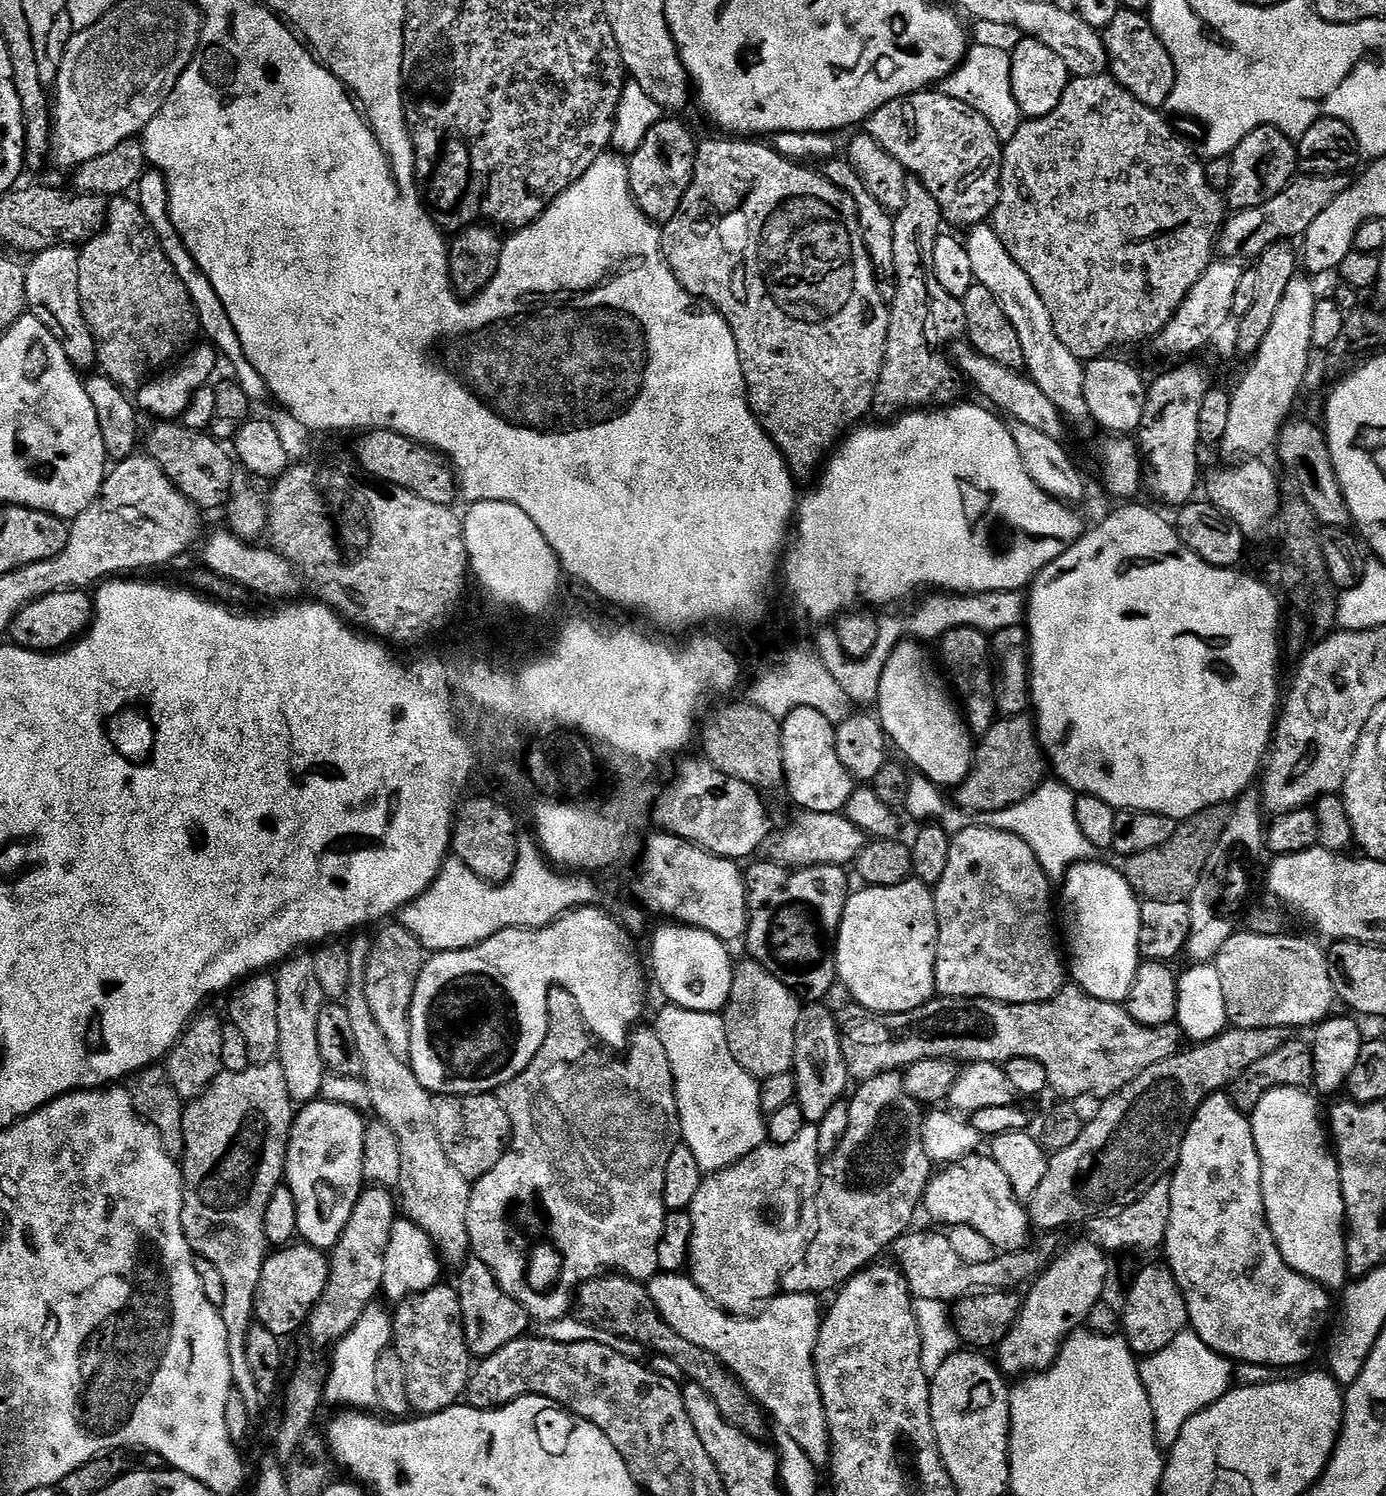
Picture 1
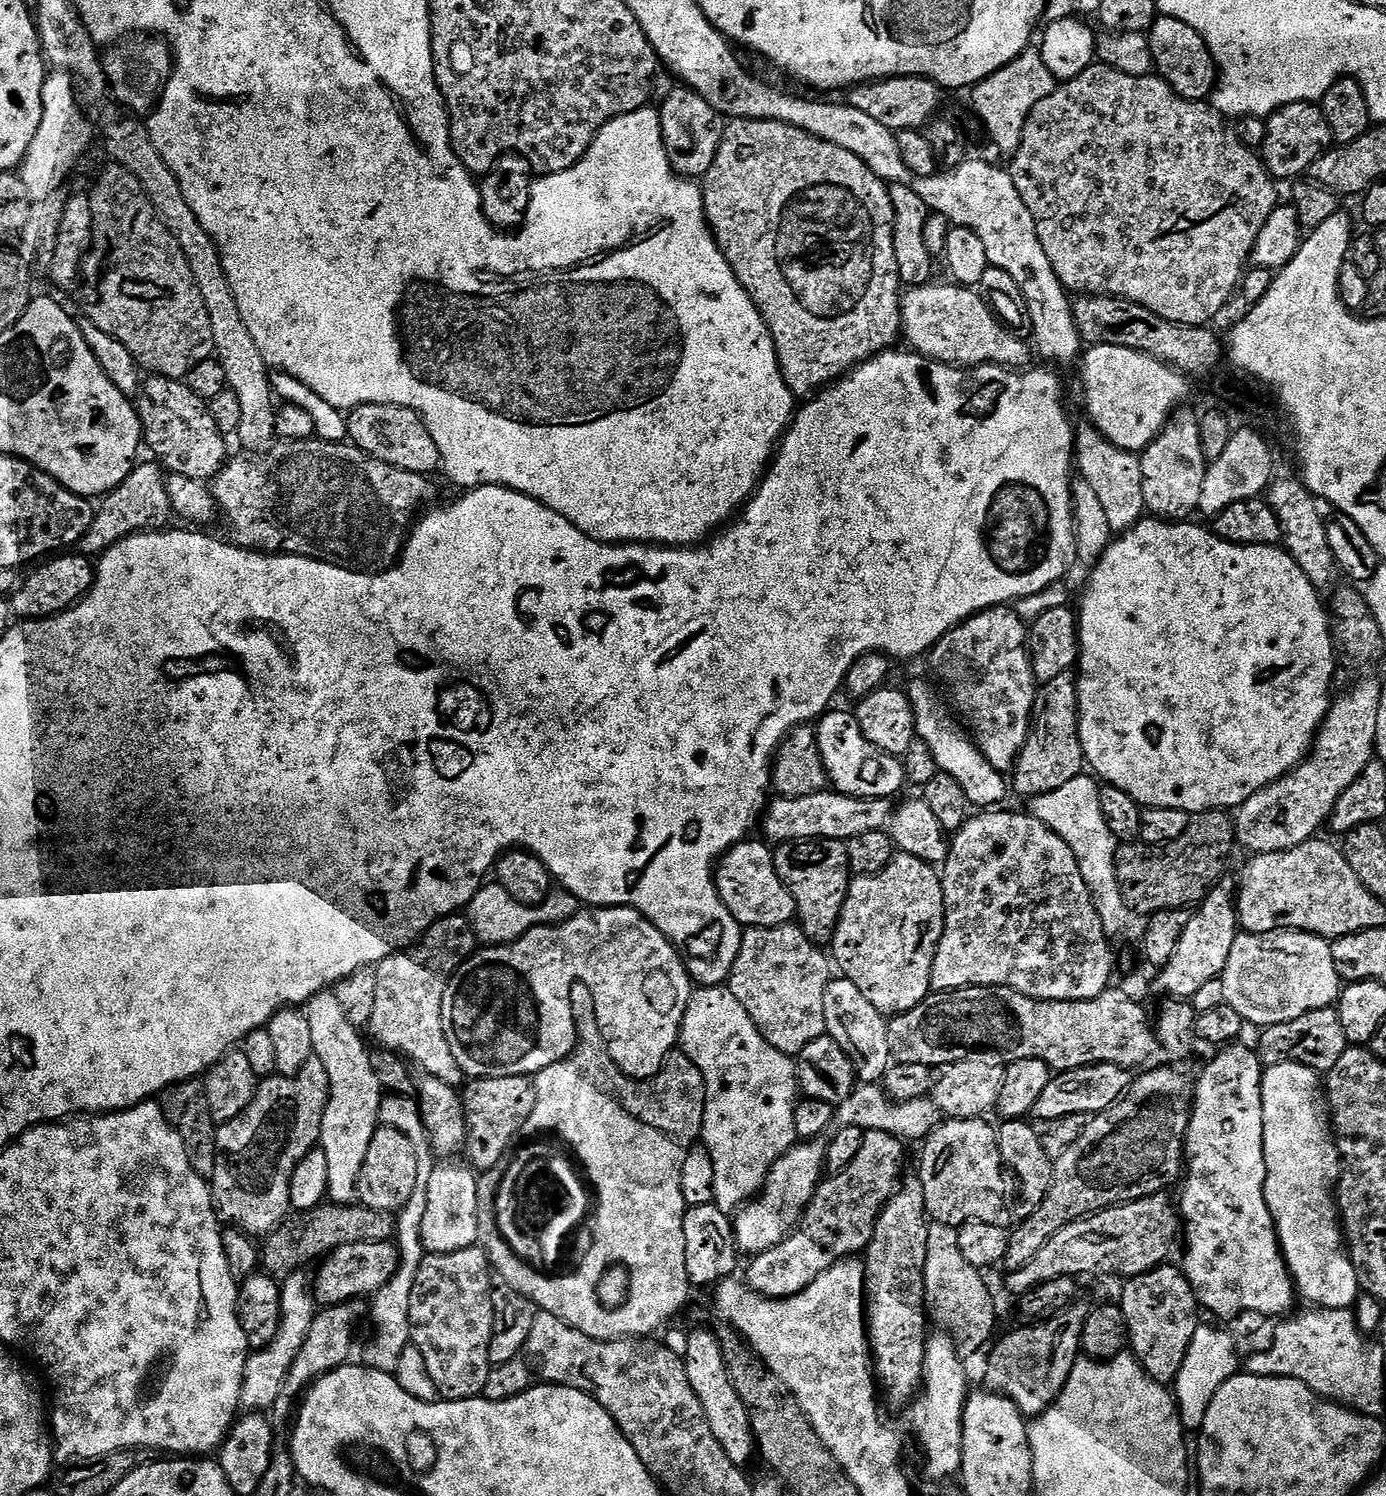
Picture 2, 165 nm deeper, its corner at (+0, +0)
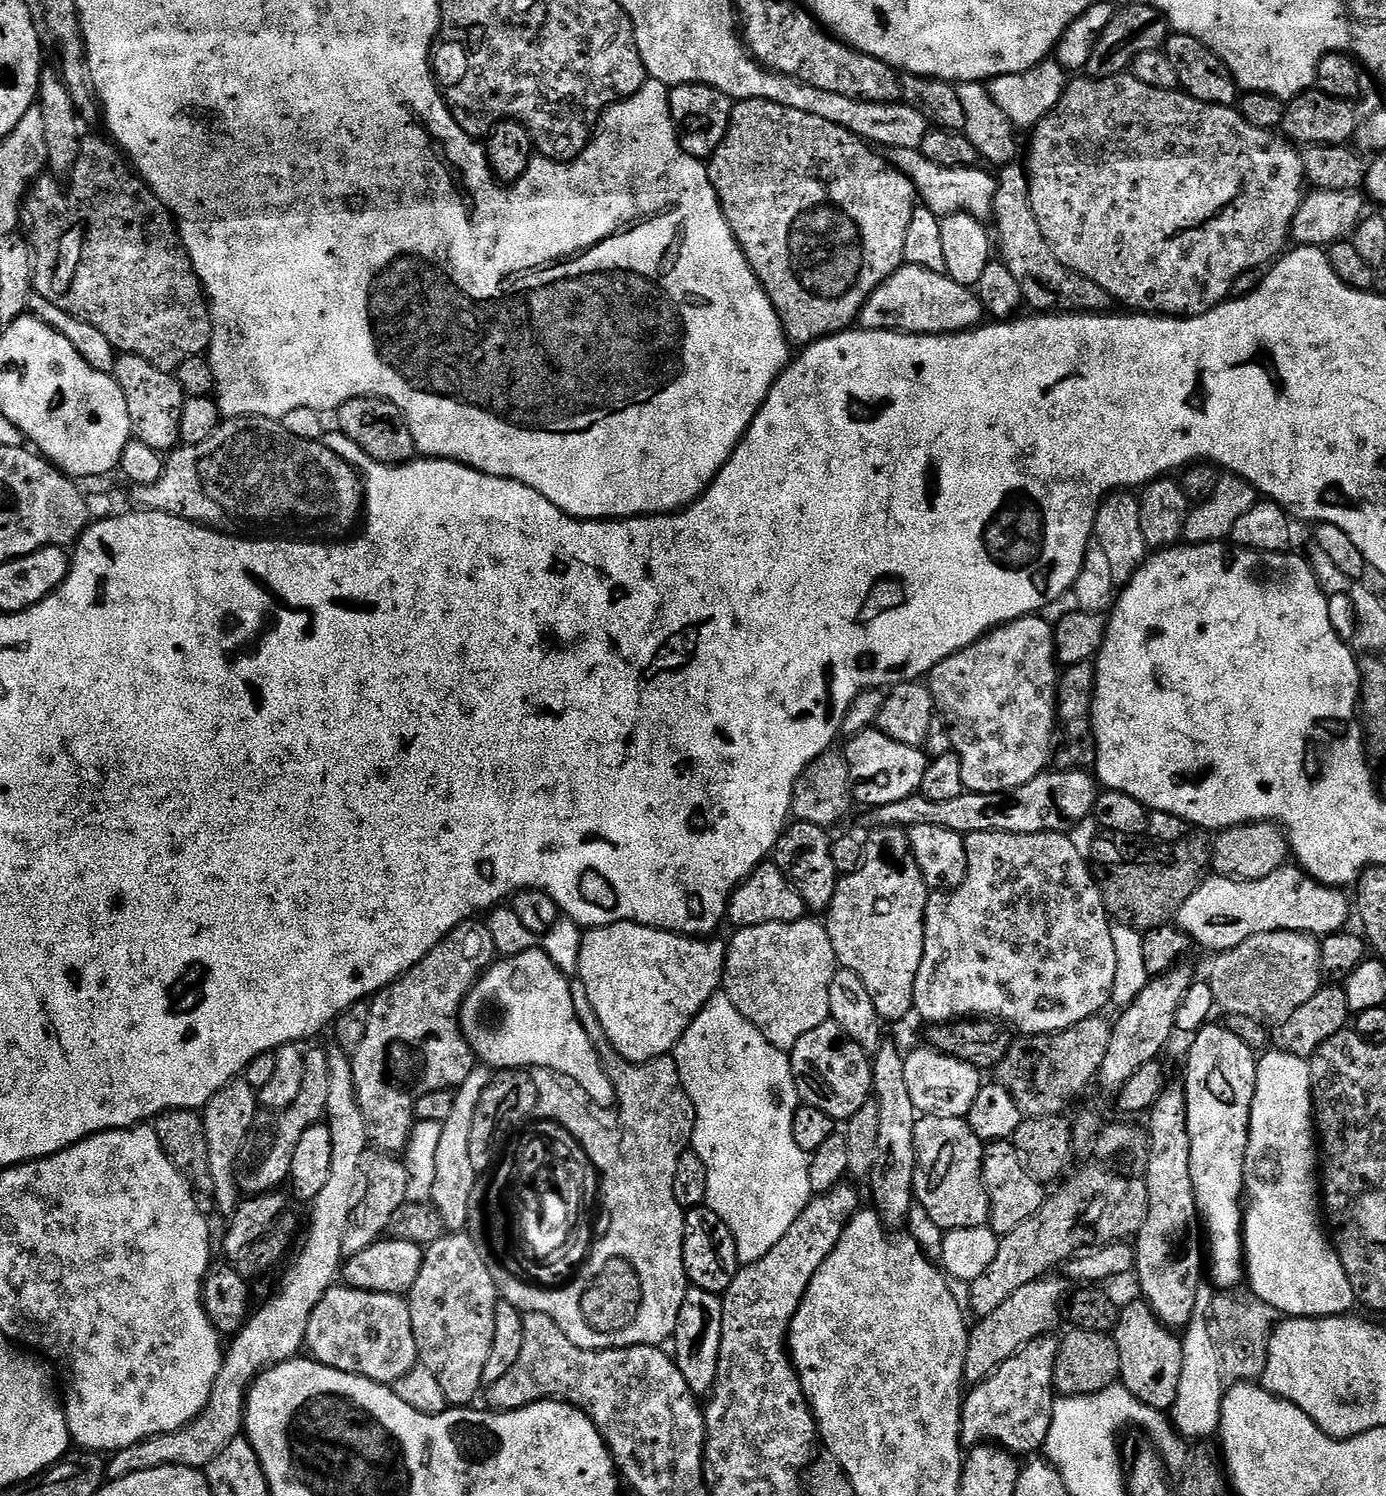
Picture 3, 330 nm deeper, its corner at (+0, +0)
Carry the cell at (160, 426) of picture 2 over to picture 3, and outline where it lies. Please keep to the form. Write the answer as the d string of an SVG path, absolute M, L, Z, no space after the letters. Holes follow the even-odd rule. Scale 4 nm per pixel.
M120 354L116 357L114 379L126 398L133 437L159 454L171 453L180 444L180 419L186 399L175 375L158 370L158 366L141 356Z

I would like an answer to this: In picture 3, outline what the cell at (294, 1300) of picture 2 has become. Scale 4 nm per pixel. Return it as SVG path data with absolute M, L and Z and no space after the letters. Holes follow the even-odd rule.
M332 1046L327 1049L327 1061L330 1062L330 1091L327 1102L326 1123L330 1130L330 1135L334 1138L334 1154L331 1156L330 1178L323 1188L322 1194L311 1201L312 1217L306 1220L306 1232L308 1237L299 1245L294 1259L287 1265L288 1273L284 1276L284 1281L280 1284L280 1289L276 1292L276 1297L269 1304L264 1304L260 1309L253 1311L248 1316L246 1323L240 1332L231 1337L224 1354L224 1365L214 1382L214 1390L210 1394L210 1402L202 1410L202 1414L197 1420L193 1420L186 1428L180 1428L177 1432L171 1432L165 1436L155 1436L149 1440L138 1442L129 1448L123 1448L121 1452L115 1453L107 1461L106 1476L108 1480L126 1478L130 1474L138 1474L142 1470L154 1470L158 1466L167 1464L177 1464L187 1468L199 1468L204 1470L214 1459L218 1458L222 1450L230 1445L230 1442L244 1432L244 1405L248 1403L248 1389L251 1388L256 1377L267 1368L272 1368L276 1364L281 1364L287 1360L295 1360L301 1355L305 1347L306 1326L310 1322L310 1316L314 1314L314 1306L322 1302L322 1298L337 1283L342 1272L342 1265L346 1259L342 1250L342 1242L346 1238L346 1230L352 1225L352 1213L358 1206L362 1206L362 1198L366 1198L368 1183L362 1170L362 1162L370 1148L366 1122L362 1118L362 1110L358 1106L356 1097L356 1087L354 1086L354 1074L351 1057L339 1046Z

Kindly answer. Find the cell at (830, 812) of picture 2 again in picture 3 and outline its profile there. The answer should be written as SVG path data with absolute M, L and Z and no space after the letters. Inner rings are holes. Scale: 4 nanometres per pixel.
M1046 770L1038 778L1026 782L1026 786L1018 786L1009 792L998 794L978 794L965 791L951 802L930 802L930 798L914 795L902 798L902 802L890 802L886 806L875 809L876 824L882 828L903 828L914 826L942 826L951 832L957 832L965 837L970 834L983 832L1001 832L1002 834L1042 834L1043 832L1071 833L1080 823L1093 815L1098 795L1098 784L1091 775L1084 770Z

